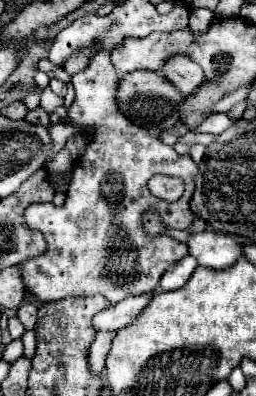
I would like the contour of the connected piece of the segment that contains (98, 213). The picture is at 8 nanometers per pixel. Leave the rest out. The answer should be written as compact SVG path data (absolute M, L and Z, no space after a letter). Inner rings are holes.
M98 53L88 69L72 75L76 99L70 105L70 119L82 127L96 125L98 131L92 135L88 151L74 167L66 203L62 207L53 203L30 203L24 211L26 227L44 235L46 251L22 261L18 269L24 287L42 303L66 297L102 295L116 305L132 295L154 295L164 271L188 253L184 243L174 241L168 235L146 239L142 211L154 205L168 227L188 229L194 221L190 201L196 187L194 177L198 165L192 157L178 155L146 129L132 127L114 103L118 81L120 73L114 69L108 53ZM84 169L90 173L84 173ZM156 173L180 177L186 183L184 195L174 203L154 197L146 183Z

